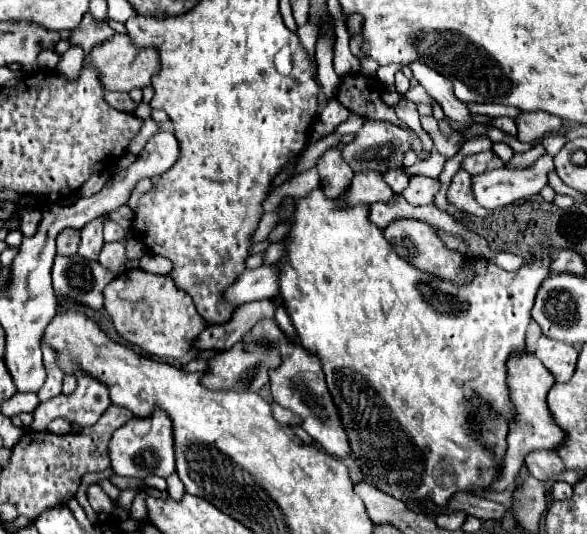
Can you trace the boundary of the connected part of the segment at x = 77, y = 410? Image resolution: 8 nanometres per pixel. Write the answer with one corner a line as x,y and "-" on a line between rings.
75,375
77,389
71,395
59,395
51,401
41,403
33,411
33,431
45,431
53,419
65,419
69,423
77,423
79,427
91,427
111,405
107,389
95,381
87,379
87,375

